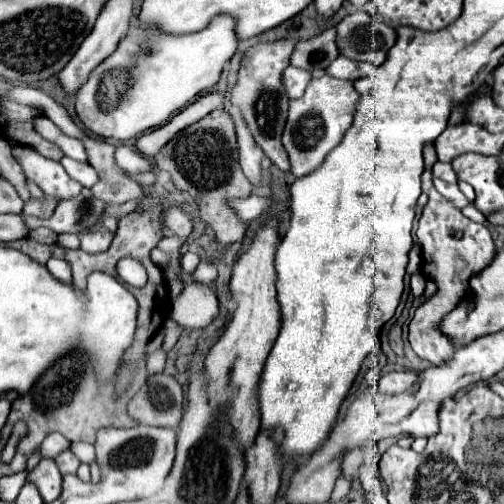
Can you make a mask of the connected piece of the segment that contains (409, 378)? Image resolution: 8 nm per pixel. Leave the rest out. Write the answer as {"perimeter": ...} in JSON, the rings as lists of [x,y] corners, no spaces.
{"perimeter":[[[392,371],[382,375],[380,379],[380,393],[396,395],[396,393],[416,393],[418,391],[418,373],[404,373],[404,371]]]}

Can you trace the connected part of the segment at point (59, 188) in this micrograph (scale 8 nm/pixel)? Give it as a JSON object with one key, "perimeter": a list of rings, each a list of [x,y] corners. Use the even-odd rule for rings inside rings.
{"perimeter":[[[14,147],[12,155],[22,165],[26,177],[36,183],[44,191],[44,195],[56,201],[64,201],[76,197],[82,191],[82,185],[70,179],[70,175],[58,161],[46,159],[28,147]]]}

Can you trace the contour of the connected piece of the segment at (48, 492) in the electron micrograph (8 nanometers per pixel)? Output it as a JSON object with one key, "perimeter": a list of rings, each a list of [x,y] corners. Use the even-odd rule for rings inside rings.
{"perimeter":[[[42,459],[32,471],[28,471],[28,481],[32,481],[40,489],[44,503],[58,499],[62,493],[62,475],[54,459]]]}

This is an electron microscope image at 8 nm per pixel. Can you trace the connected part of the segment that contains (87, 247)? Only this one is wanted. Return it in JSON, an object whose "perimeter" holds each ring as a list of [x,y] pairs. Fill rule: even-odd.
{"perimeter":[[[100,227],[98,231],[84,233],[80,247],[82,247],[84,251],[88,251],[88,253],[102,253],[102,251],[106,251],[106,249],[110,247],[112,237],[114,237],[114,235],[112,235],[110,231],[106,231],[104,227]]]}

